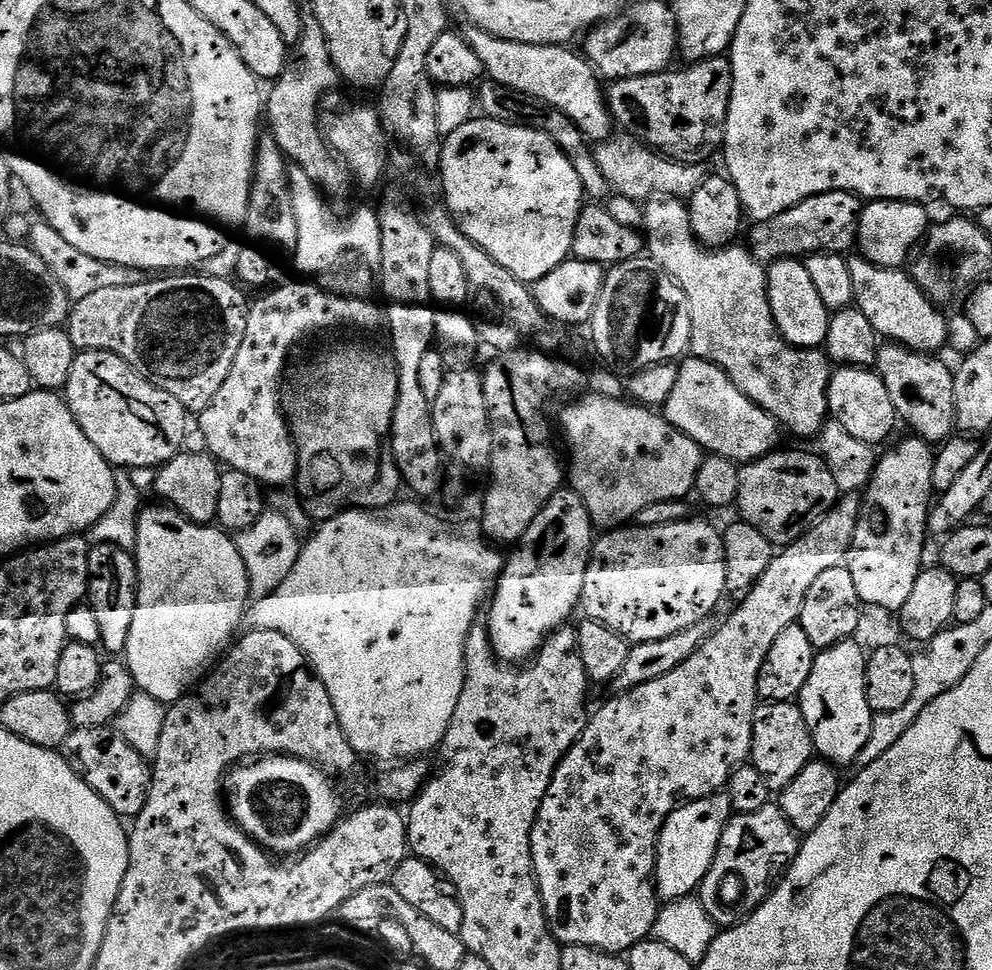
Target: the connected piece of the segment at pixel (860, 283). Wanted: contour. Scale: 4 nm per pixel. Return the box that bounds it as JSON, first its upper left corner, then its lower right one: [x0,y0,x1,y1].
[848,254,948,353]

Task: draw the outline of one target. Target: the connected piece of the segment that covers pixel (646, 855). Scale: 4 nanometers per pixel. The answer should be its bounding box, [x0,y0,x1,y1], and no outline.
[532,494,862,954]

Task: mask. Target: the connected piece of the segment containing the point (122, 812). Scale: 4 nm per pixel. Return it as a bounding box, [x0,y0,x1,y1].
[62,727,152,818]

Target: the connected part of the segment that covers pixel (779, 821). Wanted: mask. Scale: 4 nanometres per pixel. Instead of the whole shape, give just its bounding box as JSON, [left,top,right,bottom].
[698,802,801,920]

